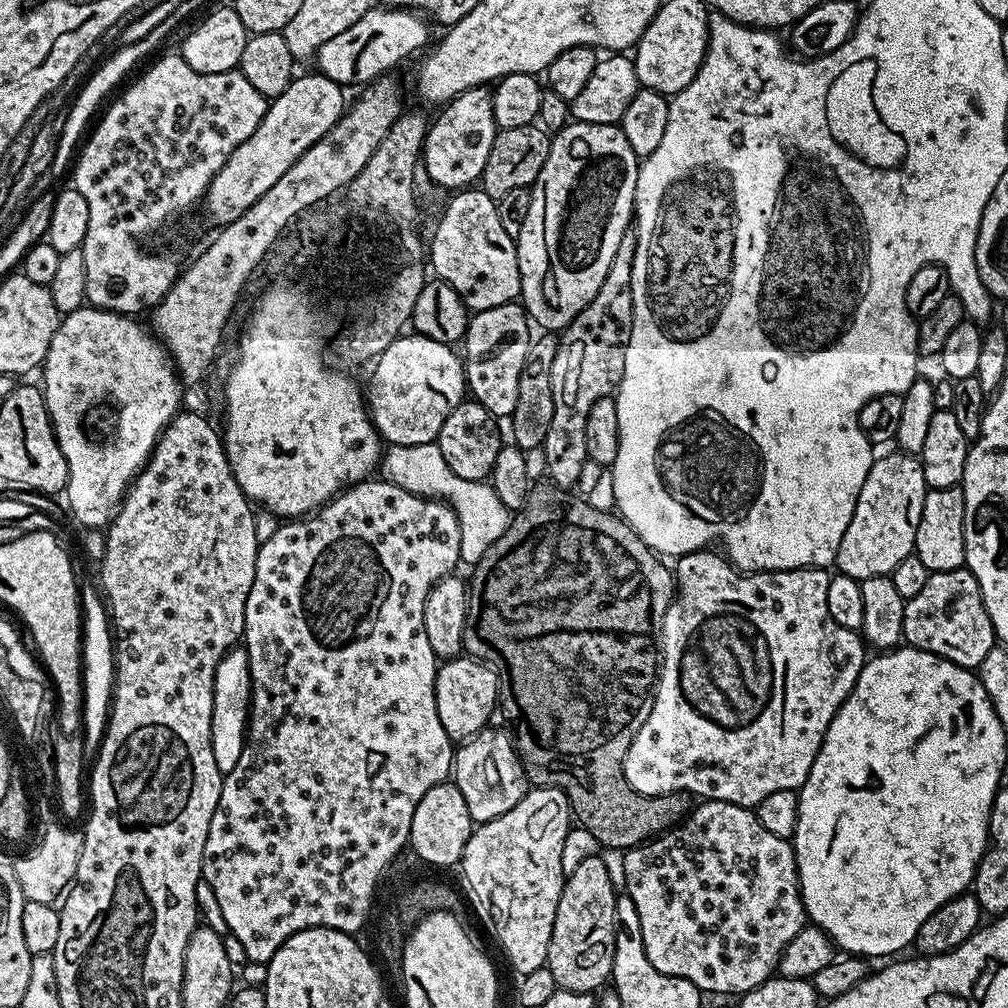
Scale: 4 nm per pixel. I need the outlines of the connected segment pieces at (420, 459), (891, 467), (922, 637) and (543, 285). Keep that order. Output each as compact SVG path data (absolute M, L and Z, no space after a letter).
M439 443L389 447L383 453L382 468L388 471L386 476L391 483L419 496L443 500L454 509L460 527L460 559L465 565L468 563L468 566L475 566L486 554L486 550L490 550L490 546L494 546L494 542L498 542L498 538L502 538L508 529L510 509L502 506L491 483L458 478L458 474L446 466L446 458L442 458Z
M899 450L893 456L873 459L870 474L864 475L862 490L858 494L858 502L854 506L854 514L850 518L850 526L846 526L846 534L842 534L842 542L838 546L835 567L839 575L849 576L855 580L865 580L875 576L887 576L902 562L902 558L913 555L918 534L918 522L922 518L922 502L926 485L919 459Z
M967 567L929 574L926 587L904 601L904 640L963 668L979 669L982 658L997 647L998 641L982 602L982 590Z
M568 122L551 137L551 142L550 154L546 154L546 162L542 166L542 170L538 170L538 178L530 186L530 210L526 213L526 220L522 222L522 230L514 239L518 254L518 274L520 275L519 299L523 303L524 311L537 325L540 323L544 327L541 329L562 330L588 305L590 298L594 298L594 294L598 294L598 290L606 278L606 270L610 270L610 262L614 262L614 254L618 254L618 242L622 242L622 234L630 231L636 206L636 183L638 182L640 160L634 154L634 150L630 150L630 142L626 142L626 134L622 134L620 127L614 124Z

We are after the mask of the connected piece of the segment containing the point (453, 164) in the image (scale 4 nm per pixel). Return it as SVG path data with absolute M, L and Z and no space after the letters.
M487 85L465 90L446 104L429 125L422 164L429 178L444 188L462 190L479 181L497 134L492 91Z

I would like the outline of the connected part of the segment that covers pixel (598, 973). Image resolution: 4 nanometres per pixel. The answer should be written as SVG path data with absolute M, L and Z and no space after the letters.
M597 854L582 858L572 872L567 873L564 889L554 914L554 926L550 934L550 946L546 967L554 974L557 989L565 988L571 992L595 993L609 983L614 962L614 938L616 937L616 898L618 888L612 885L612 872L608 864Z

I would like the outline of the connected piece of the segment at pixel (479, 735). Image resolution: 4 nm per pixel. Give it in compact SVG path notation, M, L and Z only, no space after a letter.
M495 726L483 728L455 749L451 775L458 790L462 790L466 810L470 810L476 824L484 824L506 814L506 810L514 810L526 791L524 767L520 764L513 737L499 732Z

